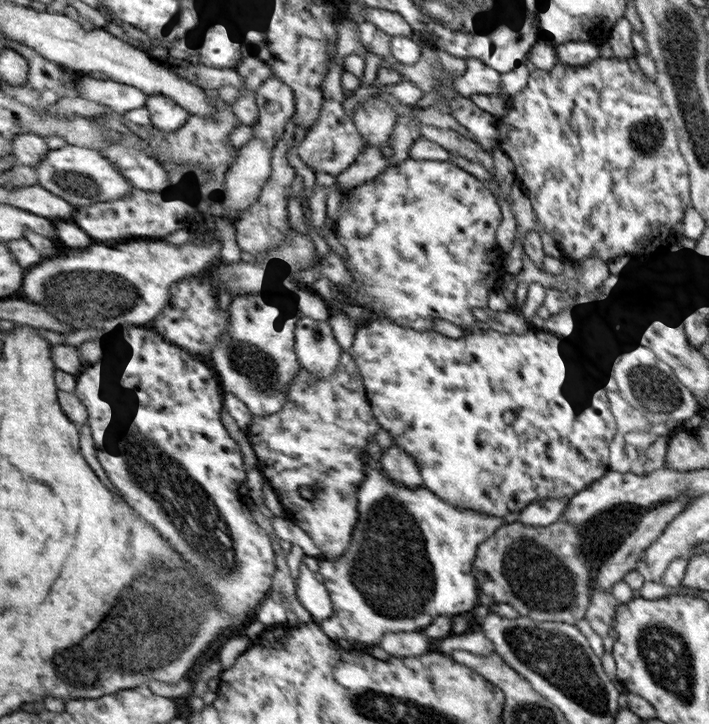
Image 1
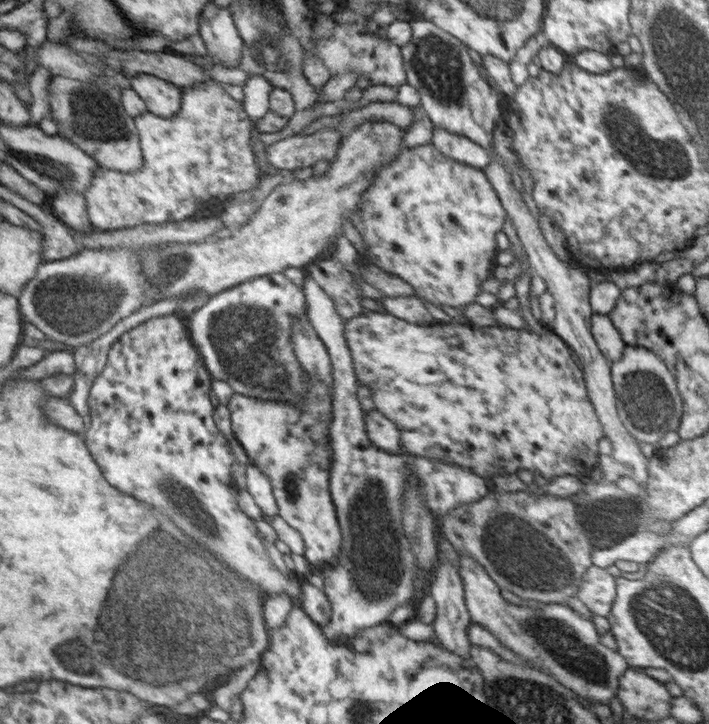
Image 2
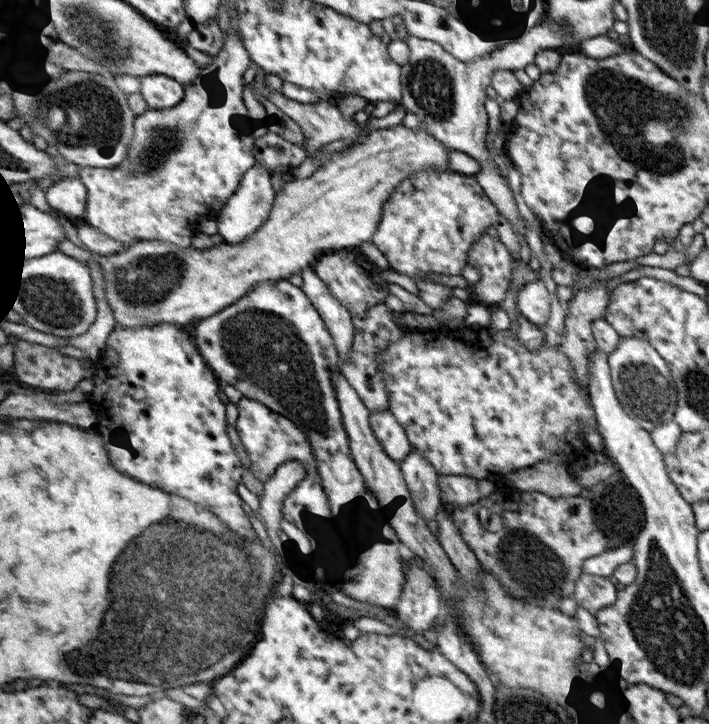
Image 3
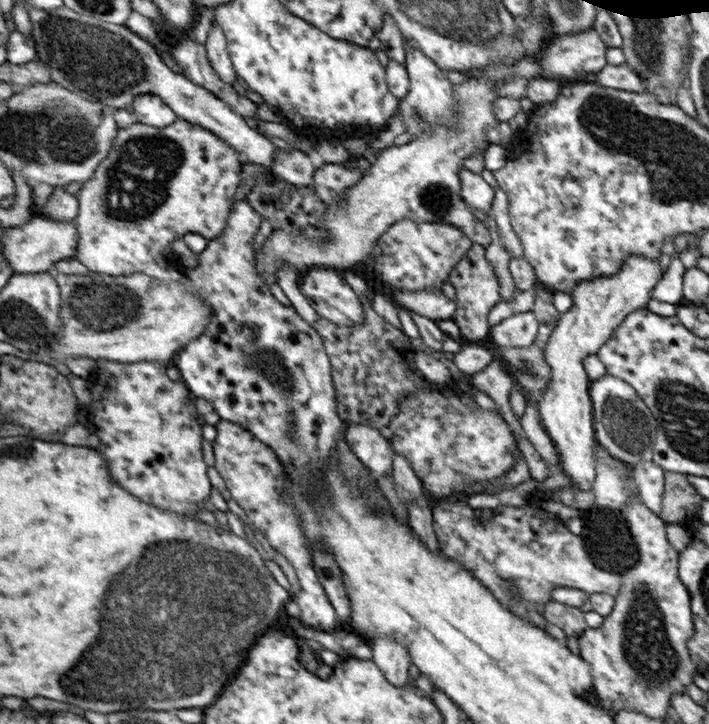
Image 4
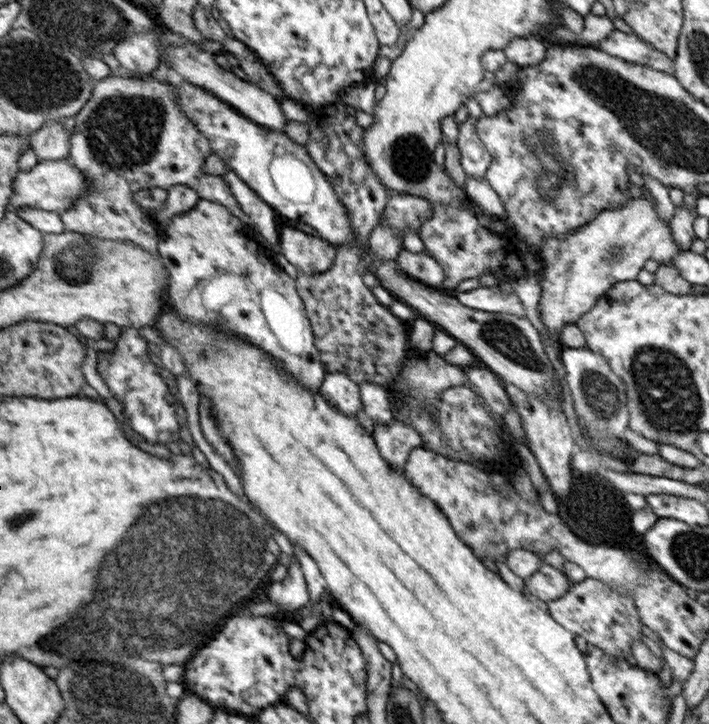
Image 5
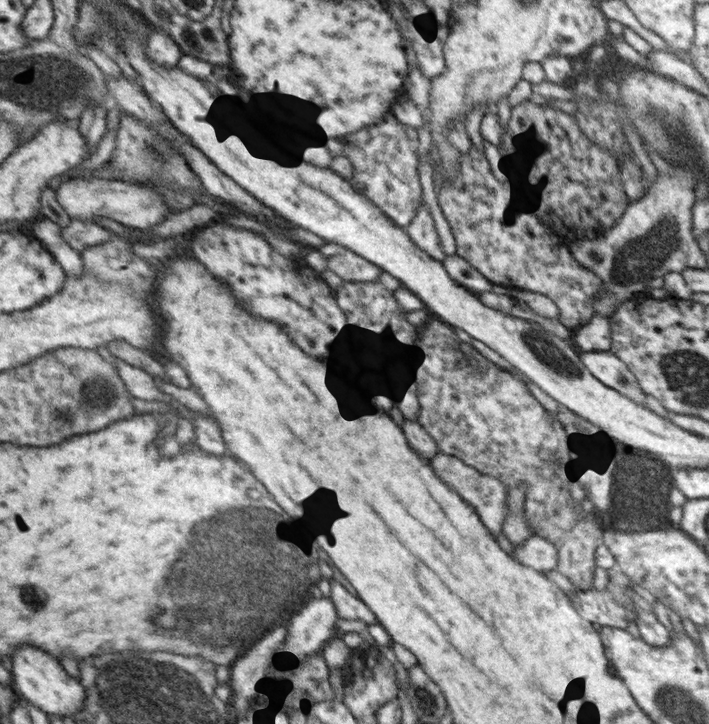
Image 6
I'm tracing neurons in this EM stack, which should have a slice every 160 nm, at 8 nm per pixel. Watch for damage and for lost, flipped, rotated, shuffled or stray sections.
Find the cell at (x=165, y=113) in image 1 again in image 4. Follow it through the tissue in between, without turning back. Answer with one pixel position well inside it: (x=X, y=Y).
(x=150, y=109)

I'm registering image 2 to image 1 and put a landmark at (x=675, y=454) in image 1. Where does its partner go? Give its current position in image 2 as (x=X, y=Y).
(x=666, y=466)

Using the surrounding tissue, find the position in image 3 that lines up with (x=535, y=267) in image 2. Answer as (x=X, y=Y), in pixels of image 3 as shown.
(x=528, y=264)

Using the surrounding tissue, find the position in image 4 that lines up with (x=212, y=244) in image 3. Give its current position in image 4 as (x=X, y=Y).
(x=201, y=269)

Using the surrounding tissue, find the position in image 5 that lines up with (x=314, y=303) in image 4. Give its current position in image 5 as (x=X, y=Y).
(x=295, y=268)

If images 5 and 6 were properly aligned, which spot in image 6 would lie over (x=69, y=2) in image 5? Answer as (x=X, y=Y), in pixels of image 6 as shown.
(x=96, y=17)

